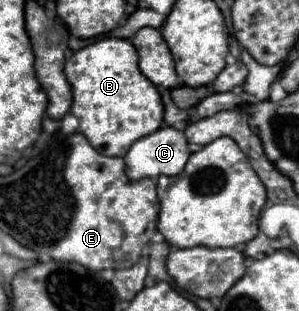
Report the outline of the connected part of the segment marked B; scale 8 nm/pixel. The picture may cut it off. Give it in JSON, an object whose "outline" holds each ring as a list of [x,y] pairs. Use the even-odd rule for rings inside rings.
{"outline":[[[102,38],[73,52],[65,62],[65,76],[73,86],[71,114],[79,118],[79,132],[105,156],[125,156],[137,138],[153,134],[163,124],[161,96],[141,74],[131,40]]]}

